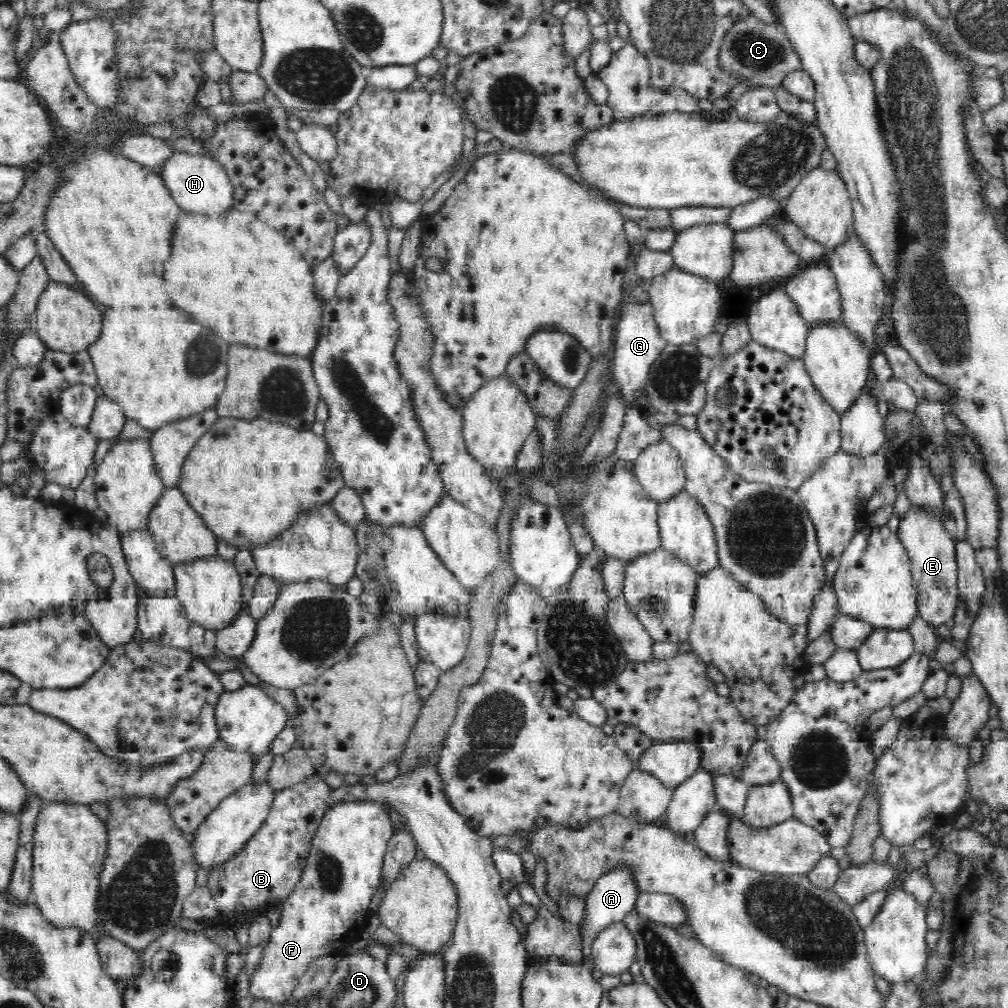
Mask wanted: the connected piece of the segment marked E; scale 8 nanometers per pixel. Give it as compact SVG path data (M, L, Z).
M910 508L908 516L904 516L896 533L910 554L912 582L919 594L917 598L919 617L937 628L953 618L959 603L955 539L946 527L942 526L940 520L936 520L932 514L924 510L914 508Z

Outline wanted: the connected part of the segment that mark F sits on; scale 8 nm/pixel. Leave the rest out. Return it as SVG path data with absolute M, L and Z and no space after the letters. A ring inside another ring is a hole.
M352 800L327 809L312 838L312 848L300 882L283 902L282 916L269 936L256 972L249 978L250 996L254 999L271 1000L276 1007L289 1002L294 988L300 984L300 979L306 974L311 962L320 956L342 955L354 941L365 935L366 926L372 916L370 904L374 894L378 892L378 886L383 882L383 861L393 834L390 815L380 803Z

